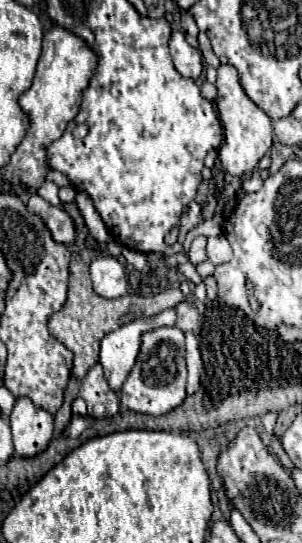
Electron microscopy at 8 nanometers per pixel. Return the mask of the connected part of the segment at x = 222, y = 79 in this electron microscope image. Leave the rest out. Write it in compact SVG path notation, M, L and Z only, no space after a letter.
M220 66L218 68L216 88L218 88L216 108L218 108L220 122L224 126L224 142L218 148L220 164L232 176L250 174L256 168L258 160L272 146L272 124L270 124L270 118L266 116L266 112L262 108L258 108L246 96L246 92L244 92L244 88L240 84L240 78L238 78L238 70L234 66Z

